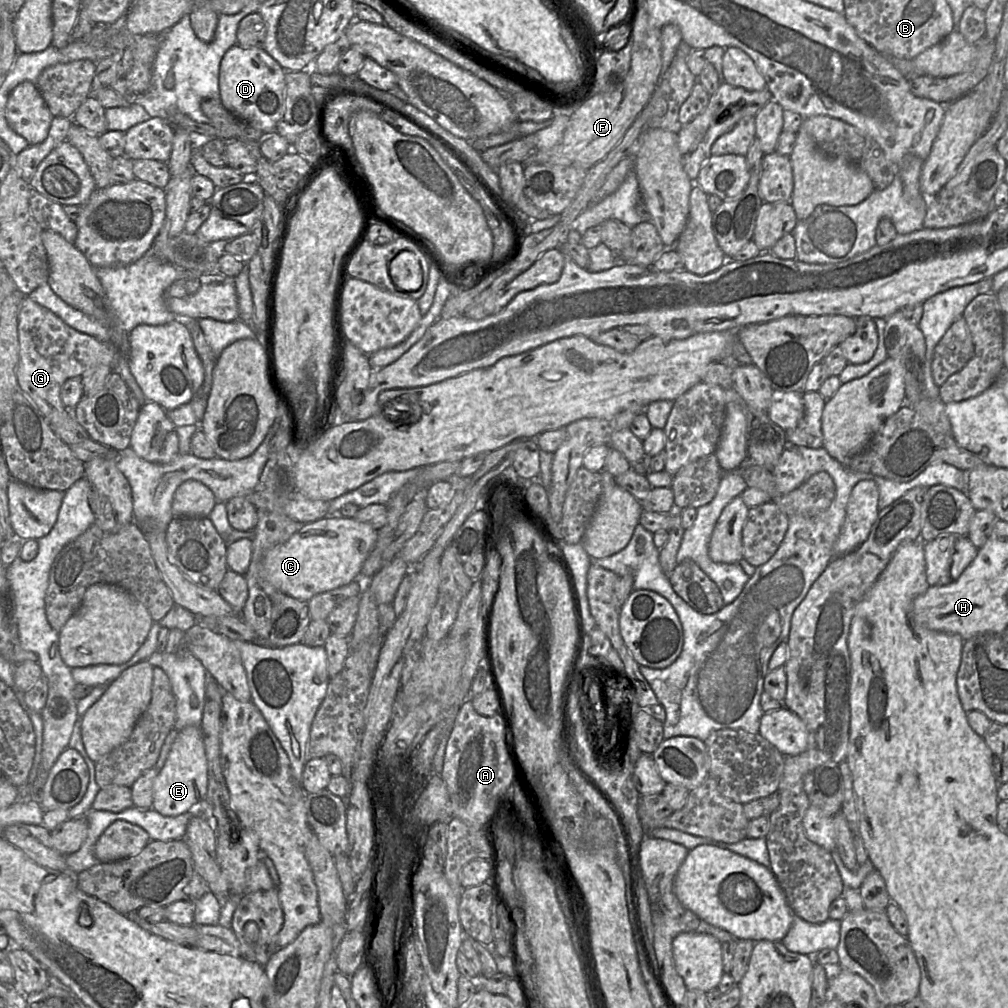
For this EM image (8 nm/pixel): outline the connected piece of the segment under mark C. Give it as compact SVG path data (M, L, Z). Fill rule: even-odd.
M329 514L301 525L286 542L267 551L262 560L262 577L282 593L307 602L317 594L358 579L377 538L378 531L369 523Z

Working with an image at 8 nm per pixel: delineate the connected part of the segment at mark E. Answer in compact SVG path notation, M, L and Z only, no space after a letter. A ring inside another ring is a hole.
M187 726L177 732L165 764L155 778L152 809L163 816L178 816L203 801L208 792L208 760L201 728Z

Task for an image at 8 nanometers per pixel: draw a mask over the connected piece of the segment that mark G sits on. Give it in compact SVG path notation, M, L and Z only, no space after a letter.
M24 297L19 307L17 334L18 334L18 344L19 344L18 363L16 368L18 389L22 391L36 405L36 407L39 409L39 411L42 413L42 415L45 417L48 423L50 422L54 414L58 414L59 411L63 411L65 408L60 398L60 390L61 390L61 386L64 384L66 380L74 376L82 376L82 374L86 370L100 364L109 365L112 368L112 372L113 372L113 367L116 366L116 355L118 350L112 343L105 343L103 341L96 339L91 335L88 335L86 333L71 328L67 324L65 324L57 315L51 312L49 309L37 304L36 302L34 302L28 297Z

